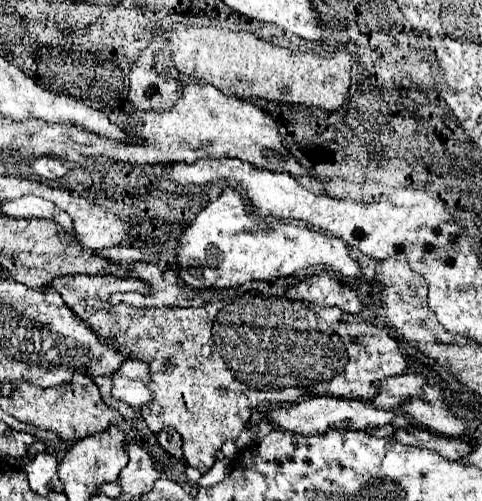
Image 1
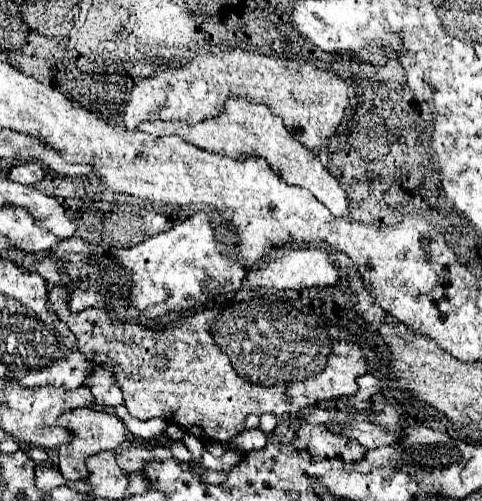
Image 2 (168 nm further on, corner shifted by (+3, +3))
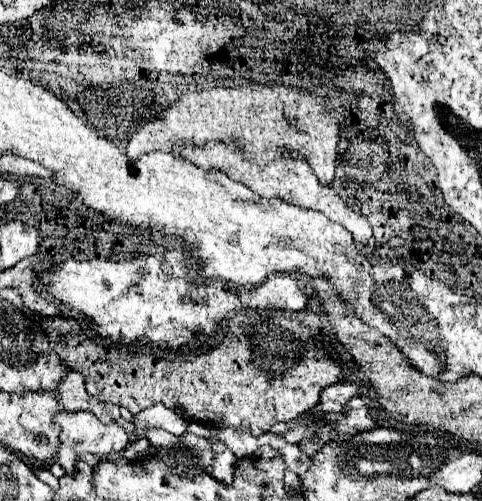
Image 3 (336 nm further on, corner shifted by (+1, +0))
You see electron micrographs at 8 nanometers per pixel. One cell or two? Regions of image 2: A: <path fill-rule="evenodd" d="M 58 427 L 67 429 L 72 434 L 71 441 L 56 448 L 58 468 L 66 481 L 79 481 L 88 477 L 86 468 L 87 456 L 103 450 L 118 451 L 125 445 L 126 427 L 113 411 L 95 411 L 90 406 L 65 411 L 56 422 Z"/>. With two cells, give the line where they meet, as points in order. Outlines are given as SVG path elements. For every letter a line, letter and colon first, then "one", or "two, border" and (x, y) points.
A: one

